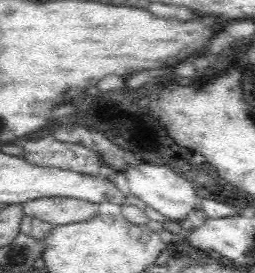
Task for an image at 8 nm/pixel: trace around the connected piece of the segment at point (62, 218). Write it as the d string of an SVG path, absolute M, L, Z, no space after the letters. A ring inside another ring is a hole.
M44 198L26 202L23 206L24 215L53 227L86 222L100 213L98 204L74 198Z

